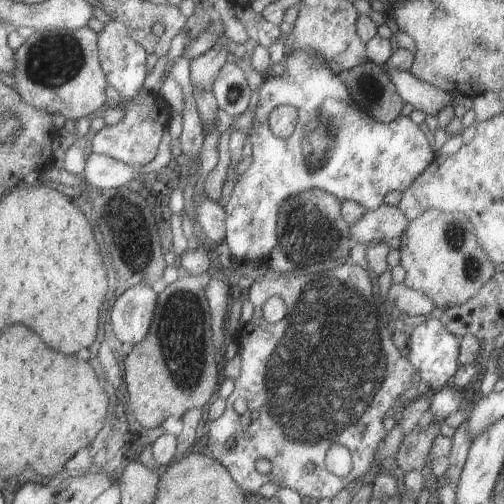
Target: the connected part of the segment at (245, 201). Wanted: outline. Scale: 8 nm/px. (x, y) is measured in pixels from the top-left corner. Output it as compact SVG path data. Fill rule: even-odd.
M292 50L281 59L284 62L283 74L264 79L258 88L258 101L247 136L247 141L252 144L252 161L238 176L230 199L223 207L226 214L224 241L237 263L266 260L269 251L277 244L278 206L288 196L316 188L333 194L340 202L352 200L370 211L383 204L388 192L405 190L434 158L435 150L416 122L399 114L391 122L384 123L367 114L352 99L342 75L335 74L316 50ZM279 104L289 104L297 111L295 130L289 138L277 138L267 126L269 110Z

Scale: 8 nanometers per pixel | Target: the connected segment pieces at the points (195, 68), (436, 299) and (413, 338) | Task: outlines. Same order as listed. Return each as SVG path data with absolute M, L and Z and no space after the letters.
M213 45L201 56L190 60L191 86L201 87L210 91L213 81L219 69L226 63L227 47L225 45Z
M428 208L408 221L399 237L400 265L405 271L402 283L428 296L435 307L463 304L495 274L494 264L485 256L469 218L459 212Z
M431 317L427 322L420 323L408 334L406 340L408 351L407 360L420 376L416 390L419 395L431 397L446 384L457 371L458 342L453 334L443 329L443 324L438 319Z

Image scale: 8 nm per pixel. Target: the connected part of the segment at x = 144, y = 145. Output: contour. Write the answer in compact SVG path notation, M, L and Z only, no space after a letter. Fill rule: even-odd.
M141 93L130 100L121 122L116 125L105 125L94 133L90 140L93 153L110 156L126 165L138 167L147 164L157 152L161 134L168 126L172 113L159 94Z

